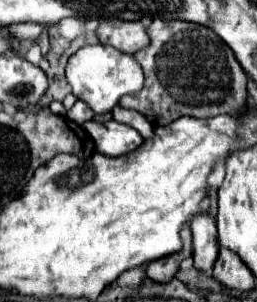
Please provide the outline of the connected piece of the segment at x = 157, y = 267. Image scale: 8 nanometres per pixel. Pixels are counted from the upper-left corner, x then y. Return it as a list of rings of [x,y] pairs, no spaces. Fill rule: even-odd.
[[[186,227],[186,233],[182,233],[182,241],[184,241],[182,251],[166,255],[166,257],[162,257],[158,261],[148,263],[148,267],[146,267],[148,279],[152,279],[156,283],[168,283],[168,281],[174,279],[180,263],[192,255],[192,235],[190,235],[188,227]]]

